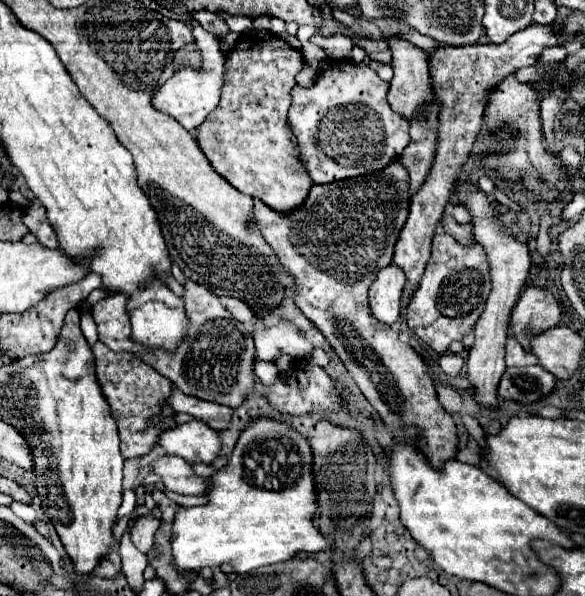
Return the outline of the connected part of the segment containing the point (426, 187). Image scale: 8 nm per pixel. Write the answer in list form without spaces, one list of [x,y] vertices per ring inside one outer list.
[[[532,22],[532,26],[518,30],[504,44],[438,46],[432,54],[428,54],[432,90],[436,94],[436,100],[440,102],[438,144],[436,144],[436,158],[434,158],[432,170],[430,170],[426,182],[422,184],[422,188],[418,190],[418,194],[412,196],[408,220],[404,224],[404,230],[400,232],[396,246],[394,246],[392,264],[402,268],[406,274],[406,286],[404,286],[404,294],[402,294],[402,300],[404,300],[402,314],[406,314],[406,302],[412,298],[412,294],[424,274],[424,268],[428,264],[434,228],[440,222],[444,206],[450,200],[458,172],[466,164],[472,144],[482,128],[482,122],[484,122],[482,116],[484,116],[488,90],[492,90],[504,76],[508,76],[516,68],[534,66],[544,48],[560,44],[560,34],[562,34],[560,28],[540,26],[540,24]]]

